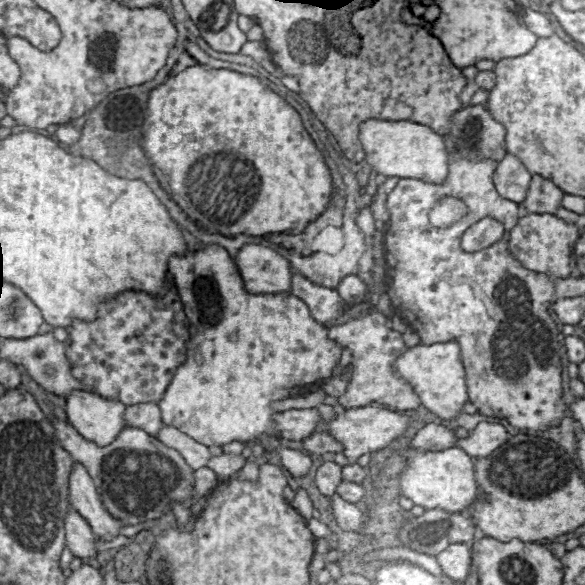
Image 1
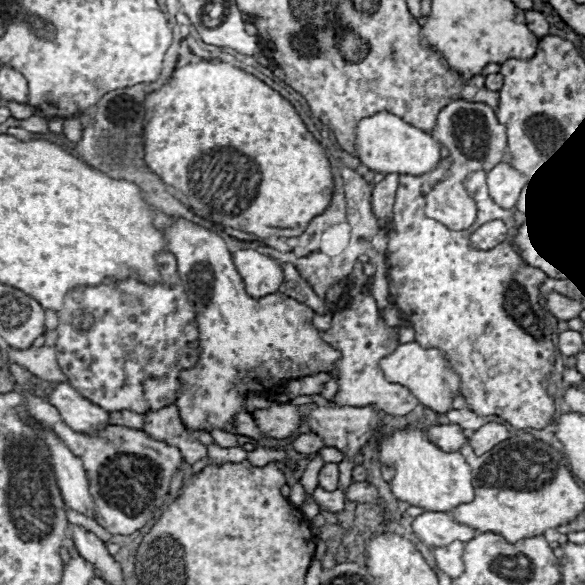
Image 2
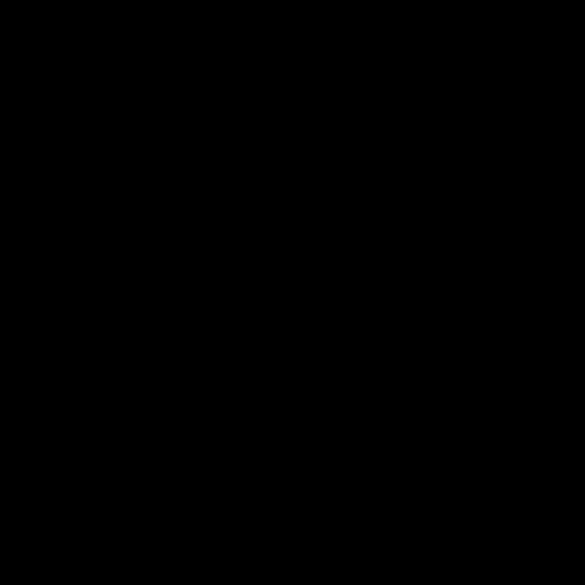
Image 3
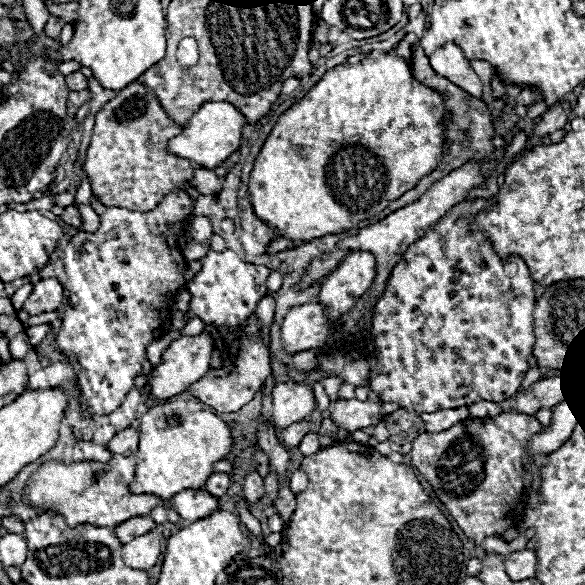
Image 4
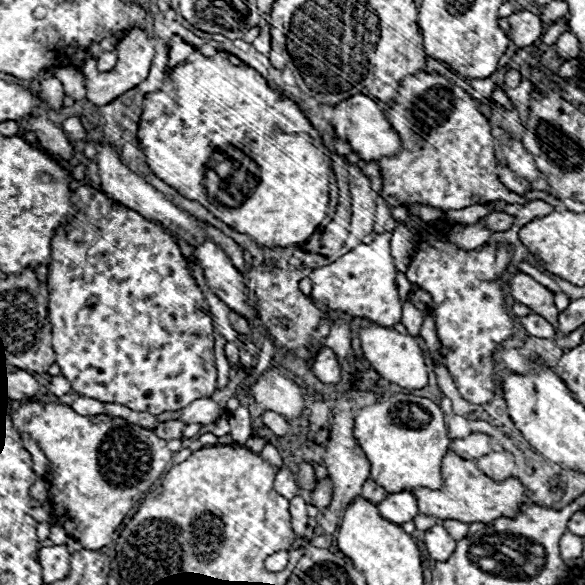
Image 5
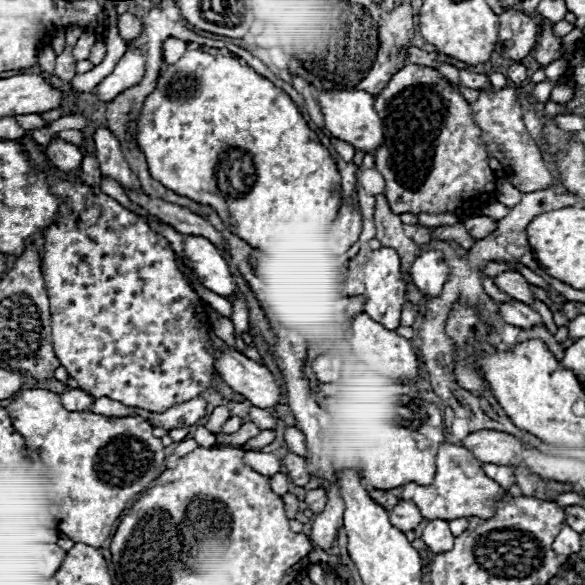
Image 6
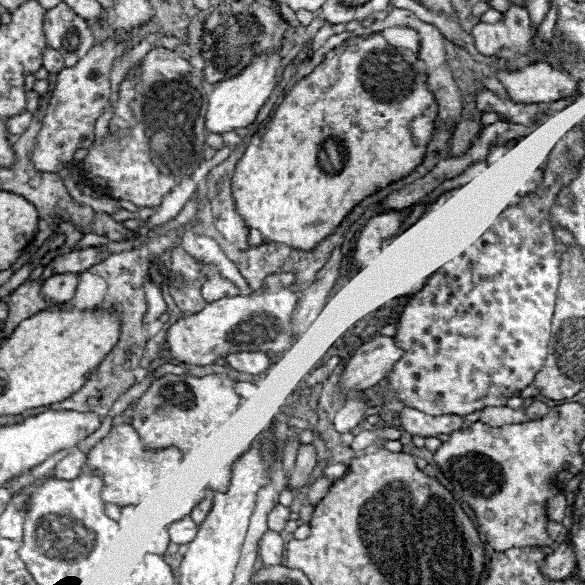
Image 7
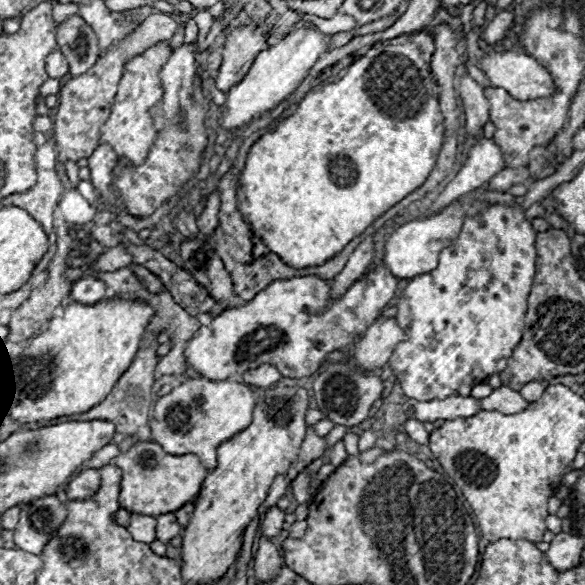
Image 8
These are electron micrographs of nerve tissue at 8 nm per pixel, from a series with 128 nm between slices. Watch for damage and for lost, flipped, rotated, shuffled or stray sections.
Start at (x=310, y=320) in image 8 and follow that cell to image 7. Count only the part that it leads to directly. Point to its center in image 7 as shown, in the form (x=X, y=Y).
(x=263, y=323)

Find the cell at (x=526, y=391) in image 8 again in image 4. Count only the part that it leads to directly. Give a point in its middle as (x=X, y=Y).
(x=482, y=409)

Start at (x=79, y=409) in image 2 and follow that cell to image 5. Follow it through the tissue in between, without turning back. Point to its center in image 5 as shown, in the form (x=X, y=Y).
(x=22, y=385)

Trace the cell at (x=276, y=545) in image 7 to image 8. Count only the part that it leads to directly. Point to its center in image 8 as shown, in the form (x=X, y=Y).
(x=268, y=561)

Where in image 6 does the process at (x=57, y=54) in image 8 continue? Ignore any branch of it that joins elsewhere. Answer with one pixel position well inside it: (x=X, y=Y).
(x=516, y=73)

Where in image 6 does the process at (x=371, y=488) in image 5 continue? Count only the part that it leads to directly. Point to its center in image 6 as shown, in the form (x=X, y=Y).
(x=387, y=499)

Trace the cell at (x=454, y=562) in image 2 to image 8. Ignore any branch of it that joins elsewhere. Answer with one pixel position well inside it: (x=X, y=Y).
(x=143, y=528)

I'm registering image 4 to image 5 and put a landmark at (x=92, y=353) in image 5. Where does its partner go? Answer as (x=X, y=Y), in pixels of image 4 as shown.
(x=492, y=353)

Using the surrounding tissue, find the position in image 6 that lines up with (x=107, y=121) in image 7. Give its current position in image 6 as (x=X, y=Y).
(x=468, y=130)

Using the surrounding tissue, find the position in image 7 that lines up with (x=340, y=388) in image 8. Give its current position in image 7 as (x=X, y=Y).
(x=347, y=395)

